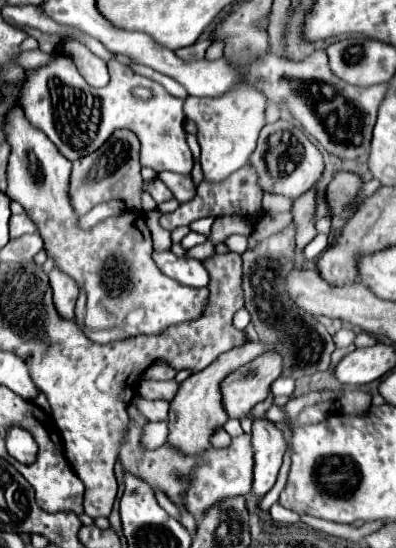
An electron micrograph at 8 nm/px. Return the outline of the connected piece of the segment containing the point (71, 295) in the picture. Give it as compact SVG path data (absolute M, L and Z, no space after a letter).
M53 269L49 273L49 281L53 287L53 301L57 305L57 311L61 313L61 317L73 319L75 301L79 295L79 287L77 287L75 279L69 277L67 273L61 273L59 269Z

